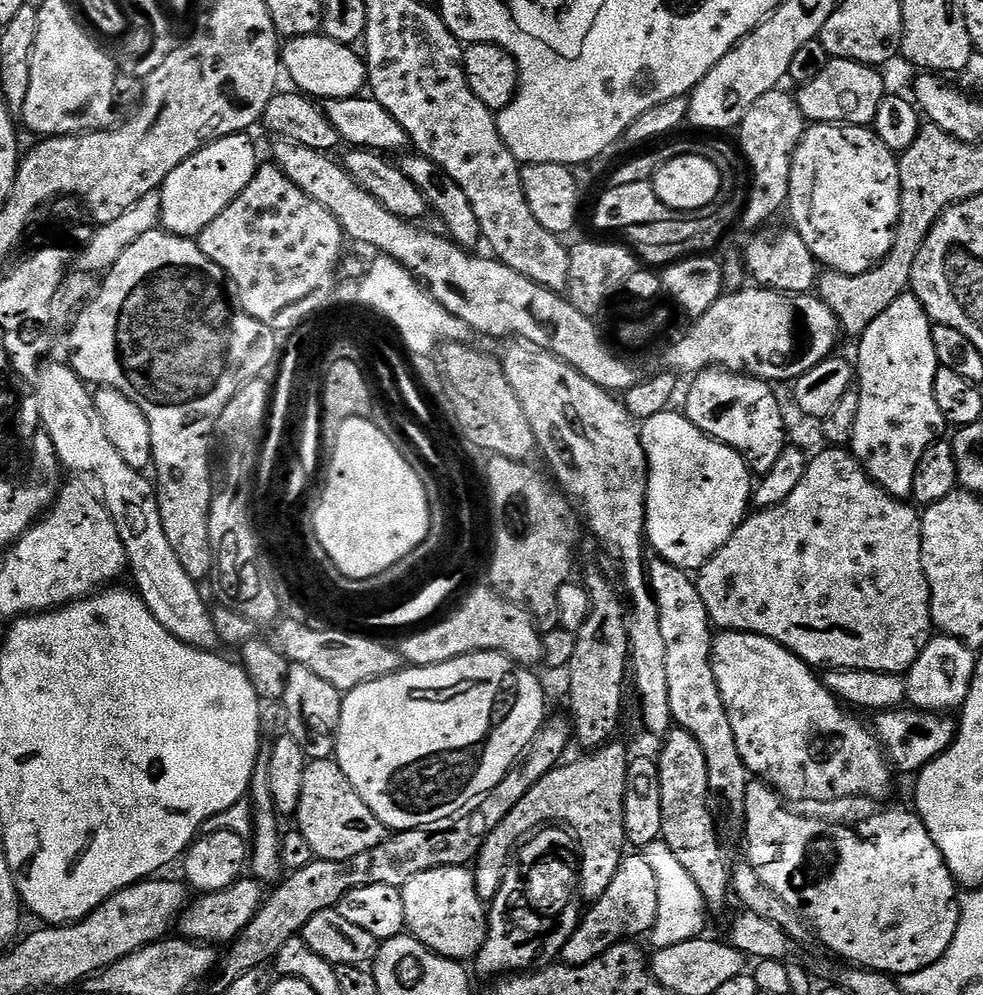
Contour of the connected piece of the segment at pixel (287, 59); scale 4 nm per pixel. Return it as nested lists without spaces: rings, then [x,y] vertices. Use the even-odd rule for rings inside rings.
[[[323,34],[288,40],[282,48],[282,68],[299,91],[320,102],[361,95],[368,83],[368,66],[363,55],[355,47],[334,42],[334,38]]]

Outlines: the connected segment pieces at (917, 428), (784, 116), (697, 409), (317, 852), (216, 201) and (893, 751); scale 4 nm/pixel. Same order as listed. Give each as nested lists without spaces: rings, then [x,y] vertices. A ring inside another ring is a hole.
[[[899,296],[858,337],[860,349],[854,355],[854,376],[858,381],[860,401],[858,418],[854,418],[850,451],[859,460],[869,478],[896,500],[907,501],[911,497],[914,470],[918,470],[922,454],[926,454],[928,447],[935,444],[943,433],[940,431],[946,428],[944,415],[938,410],[938,402],[934,402],[934,378],[938,365],[934,354],[932,325],[924,312],[922,302],[918,302],[916,296]]]
[[[779,87],[762,94],[762,98],[746,110],[738,125],[740,148],[752,167],[752,189],[746,192],[746,203],[738,223],[751,234],[759,233],[767,225],[764,223],[774,219],[780,208],[782,212],[787,205],[792,159],[806,131],[806,121],[795,95],[784,91],[783,87]]]
[[[717,367],[697,372],[691,380],[682,407],[683,415],[707,436],[733,448],[747,462],[749,472],[768,472],[789,443],[788,432],[784,429],[784,412],[780,409],[779,398],[772,393],[773,385],[767,380]]]
[[[335,759],[309,760],[294,823],[306,842],[310,842],[310,850],[317,860],[345,860],[354,858],[354,854],[366,854],[366,850],[374,850],[374,846],[381,844],[386,835],[384,824],[362,802]]]
[[[237,134],[215,140],[213,144],[208,144],[190,158],[186,158],[186,162],[182,162],[178,170],[174,170],[170,178],[166,178],[166,182],[158,189],[162,202],[160,222],[163,231],[172,232],[175,236],[199,237],[200,231],[210,226],[210,222],[214,222],[214,218],[218,218],[218,214],[222,214],[222,210],[226,210],[226,206],[230,206],[230,202],[234,202],[234,198],[242,194],[242,190],[246,190],[258,167],[256,148],[247,140],[248,138],[247,135]]]
[[[901,706],[891,708],[889,712],[875,713],[874,720],[874,735],[897,773],[919,774],[931,760],[941,756],[956,741],[958,724],[948,714],[922,712],[919,708]]]

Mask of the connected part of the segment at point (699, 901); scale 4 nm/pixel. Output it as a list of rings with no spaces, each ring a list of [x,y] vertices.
[[[659,839],[642,849],[646,863],[654,870],[654,878],[658,878],[658,918],[654,922],[650,939],[656,946],[677,944],[687,940],[695,940],[704,928],[706,905],[702,891],[689,875],[689,871],[678,862],[670,846]]]

